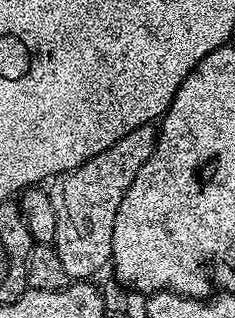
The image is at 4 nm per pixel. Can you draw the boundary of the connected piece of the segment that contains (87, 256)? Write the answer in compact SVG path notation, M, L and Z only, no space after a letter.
M152 124L138 126L138 130L130 130L126 138L116 140L114 146L102 150L102 154L94 154L94 158L82 166L51 181L50 195L56 219L54 247L66 274L73 281L87 281L109 267L118 206L122 206L122 198L126 190L130 190L130 182L134 182L146 158L154 154L157 135L157 129Z

